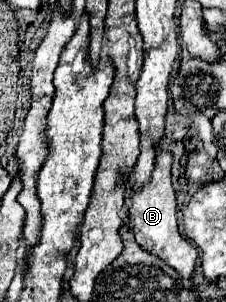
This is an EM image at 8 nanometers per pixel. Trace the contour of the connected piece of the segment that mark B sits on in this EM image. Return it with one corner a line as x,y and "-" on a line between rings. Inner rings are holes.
158,144
158,154
156,154
156,162
154,162
154,172
152,178
148,180
148,184
134,192
130,190
128,194
128,226
132,228
136,242
150,254
162,258
168,266
172,266
182,278
190,278
194,272
194,262
198,258
196,248
184,240
178,232
178,218
176,218
176,194
172,188
172,180
170,180
170,166
172,166
172,154
166,152
160,144

